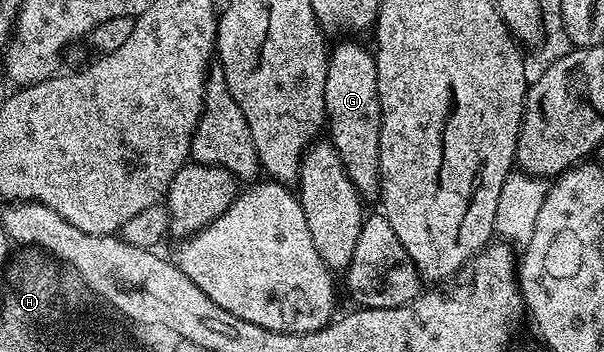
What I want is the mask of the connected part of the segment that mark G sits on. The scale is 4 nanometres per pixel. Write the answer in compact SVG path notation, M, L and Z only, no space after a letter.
M347 37L344 43L339 43L330 48L327 57L327 72L325 73L325 131L328 131L329 142L337 149L337 153L341 157L341 161L347 170L347 176L364 200L374 200L379 194L379 138L381 137L381 105L379 104L379 94L377 93L377 65L375 64L374 54L370 50L367 51L359 43L354 43L354 38Z

